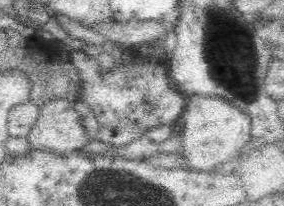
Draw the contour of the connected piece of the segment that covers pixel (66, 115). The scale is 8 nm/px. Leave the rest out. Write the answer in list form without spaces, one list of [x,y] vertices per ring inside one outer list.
[[[51,99],[41,108],[41,116],[29,132],[32,149],[67,156],[90,148],[89,137],[81,124],[74,102]]]

